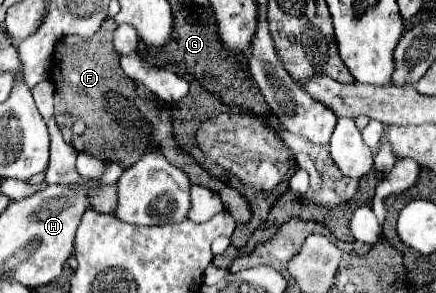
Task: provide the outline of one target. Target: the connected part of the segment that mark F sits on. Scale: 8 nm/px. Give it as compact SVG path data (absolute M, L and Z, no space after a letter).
M105 19L103 27L89 39L69 35L63 37L57 45L55 57L53 57L53 67L51 67L51 77L55 83L55 109L57 113L67 111L69 119L83 119L85 121L85 133L75 135L71 139L71 145L77 151L89 153L91 157L103 159L103 161L115 161L115 163L125 163L123 169L129 169L135 165L149 145L153 145L163 153L163 157L179 167L181 171L187 173L191 183L209 187L217 191L223 197L225 209L233 215L235 223L247 223L251 219L251 207L245 197L239 195L233 187L225 185L223 181L211 177L183 147L179 147L175 135L173 135L173 125L171 125L171 109L163 109L159 103L153 103L145 97L141 97L135 89L133 79L129 79L121 67L119 67L119 55L113 49L113 31L117 23L113 19Z

